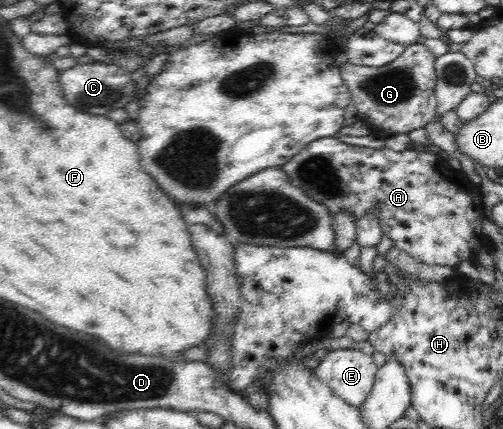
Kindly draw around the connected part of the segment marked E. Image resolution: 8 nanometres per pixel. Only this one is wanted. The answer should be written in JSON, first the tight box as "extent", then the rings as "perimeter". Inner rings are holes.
{"extent":[314,348,378,408],"perimeter":[[[350,348],[328,351],[314,371],[343,402],[356,408],[364,404],[378,373],[372,354]]]}

